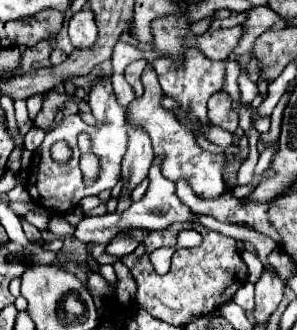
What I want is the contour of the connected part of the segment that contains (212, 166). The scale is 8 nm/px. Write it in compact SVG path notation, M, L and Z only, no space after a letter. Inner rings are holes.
M150 65L144 67L142 71L142 85L144 85L144 95L134 99L128 107L126 107L126 119L136 125L142 127L152 141L152 149L154 155L162 157L162 165L160 171L166 179L170 181L178 181L178 179L186 179L190 189L200 197L200 199L214 199L220 197L224 193L224 179L222 179L222 165L226 163L226 155L216 155L210 153L206 149L202 149L196 143L196 135L182 127L178 119L174 119L172 113L166 113L166 109L162 109L158 105L158 101L162 99L162 89L158 85L158 77L154 73L154 69Z

